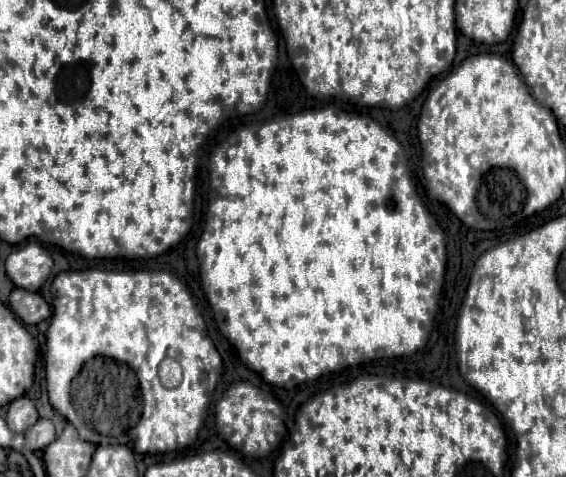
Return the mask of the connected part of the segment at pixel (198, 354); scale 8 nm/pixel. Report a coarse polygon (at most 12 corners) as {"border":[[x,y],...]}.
{"border":[[167,271],[52,281],[46,385],[94,445],[192,445],[223,372]]}

